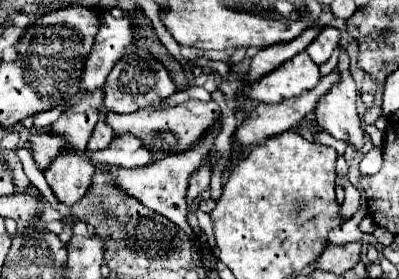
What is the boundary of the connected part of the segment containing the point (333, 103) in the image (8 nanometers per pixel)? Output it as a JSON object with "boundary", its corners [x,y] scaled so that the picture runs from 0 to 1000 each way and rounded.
{"boundary":[[[855,179],[850,229],[855,287],[810,344],[789,387],[794,444],[810,452],[835,495],[880,516],[890,538],[905,538],[915,516],[915,473],[905,466],[905,430],[890,394],[890,287],[875,244],[875,194]]]}

